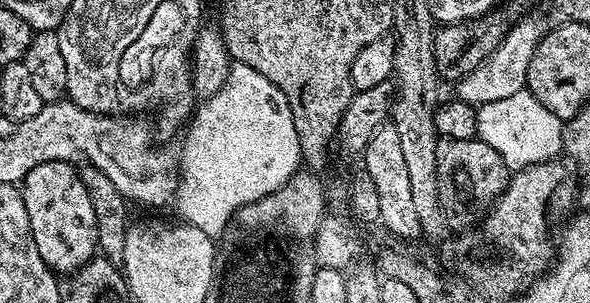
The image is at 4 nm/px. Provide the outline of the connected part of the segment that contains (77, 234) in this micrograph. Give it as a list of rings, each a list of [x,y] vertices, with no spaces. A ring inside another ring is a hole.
[[[68,161],[40,163],[23,180],[21,198],[31,219],[31,235],[49,268],[72,275],[98,252],[95,210],[80,172]]]

